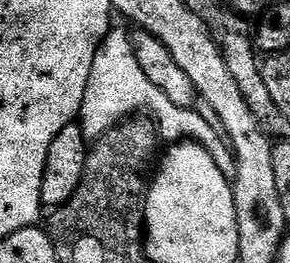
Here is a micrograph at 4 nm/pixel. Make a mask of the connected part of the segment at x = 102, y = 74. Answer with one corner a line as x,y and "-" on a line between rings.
113,27
102,39
94,55
94,67
90,67
90,83
86,83
86,99
82,99
78,124
85,137
95,139
133,115
147,115
156,122
161,142
198,142
203,149
210,151
222,175
226,175
226,179
232,182
238,175
236,156
232,154
232,147
221,133
210,127
207,116
204,113
200,114
198,110
196,107
187,109
170,103
170,98
162,95
162,91
158,91
158,87
154,87
154,83
146,79
142,67
138,67
138,59
134,59
132,50
132,33

